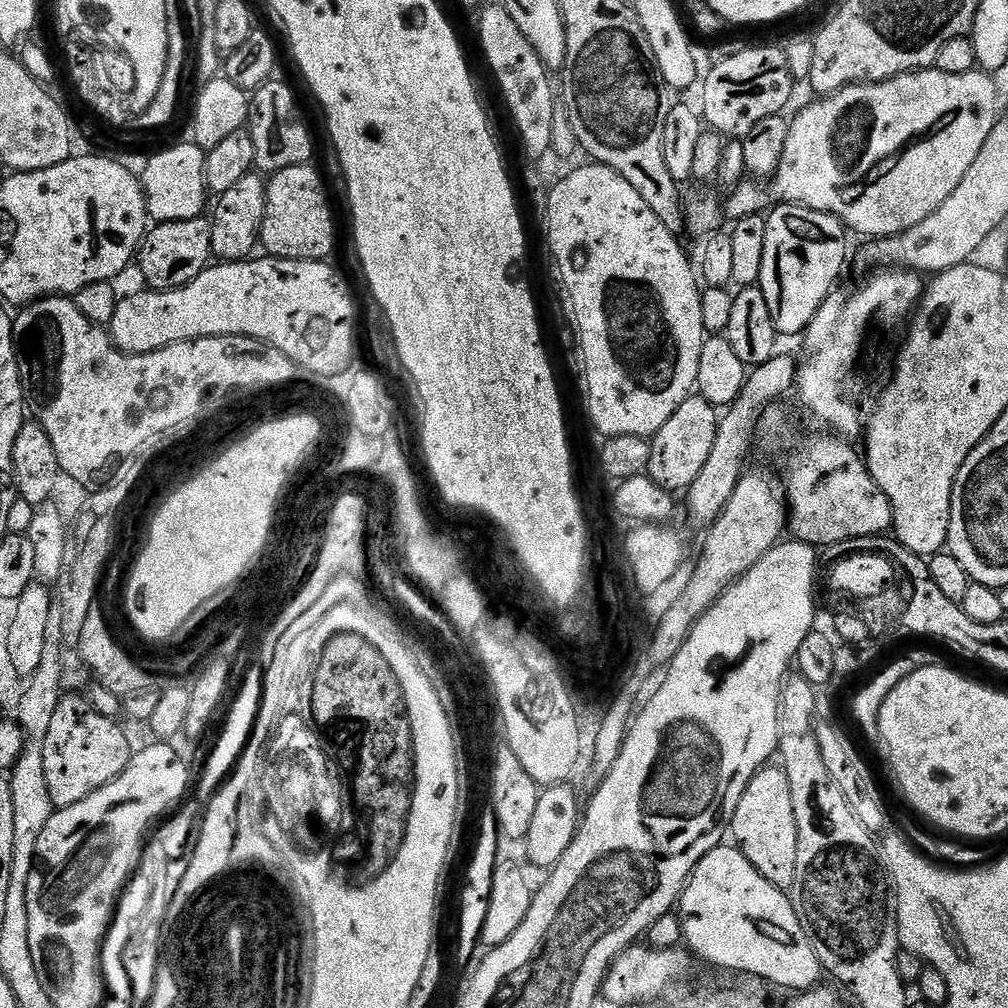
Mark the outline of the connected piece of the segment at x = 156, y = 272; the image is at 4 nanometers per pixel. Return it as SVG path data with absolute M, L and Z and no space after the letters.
M204 216L193 220L156 224L145 235L138 253L140 272L144 275L145 282L148 283L145 285L154 292L178 290L194 282L194 278L198 278L202 270L209 268L212 259L212 222Z

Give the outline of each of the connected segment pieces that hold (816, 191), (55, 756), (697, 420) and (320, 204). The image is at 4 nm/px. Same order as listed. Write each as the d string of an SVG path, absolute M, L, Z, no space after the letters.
M933 66L918 72L904 72L889 80L879 80L876 84L851 84L849 88L838 90L832 96L813 99L814 102L809 108L804 108L796 117L791 117L785 152L770 180L773 198L780 204L797 204L810 210L834 214L843 222L845 229L868 236L864 238L897 236L907 228L918 226L918 222L930 218L930 214L934 214L934 210L938 210L938 206L942 206L942 202L946 202L946 198L954 194L958 182L962 182L966 170L970 170L974 158L978 158L978 150L982 150L990 130L996 125L996 84L992 80L995 79L981 70L966 74L942 74Z
M83 695L61 696L50 730L46 730L42 750L42 770L46 770L46 786L50 789L53 809L82 802L82 798L94 794L94 790L102 790L102 786L114 782L114 778L128 769L134 748L128 745L128 736L118 725L115 719L96 713Z
M698 394L685 398L682 406L670 414L670 422L666 422L666 426L662 426L662 430L651 437L652 449L647 475L664 489L686 490L696 481L698 474L702 474L702 466L710 462L710 450L714 450L714 438L718 434L719 425L720 416L713 404Z
M313 165L284 168L266 182L267 204L260 231L263 251L281 260L327 261L336 244L332 210L319 174Z

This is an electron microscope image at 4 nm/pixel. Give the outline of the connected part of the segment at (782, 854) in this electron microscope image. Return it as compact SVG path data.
M765 766L760 773L746 786L746 794L742 794L742 802L738 802L738 810L732 819L731 835L736 835L735 847L740 853L776 888L790 890L794 886L794 874L798 870L798 822L794 818L794 798L790 798L790 782L783 767Z

